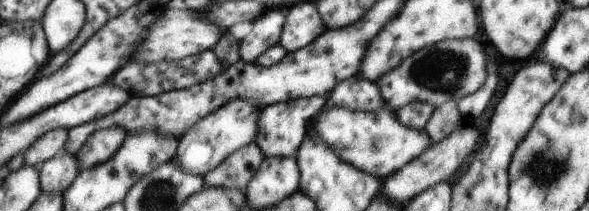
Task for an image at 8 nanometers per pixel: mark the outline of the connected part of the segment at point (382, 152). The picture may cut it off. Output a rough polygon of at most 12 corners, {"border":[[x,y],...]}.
{"border":[[328,103],[306,133],[383,180],[431,145],[395,110]]}

